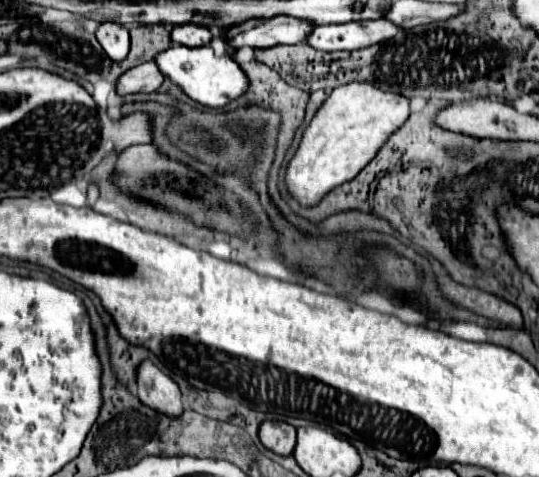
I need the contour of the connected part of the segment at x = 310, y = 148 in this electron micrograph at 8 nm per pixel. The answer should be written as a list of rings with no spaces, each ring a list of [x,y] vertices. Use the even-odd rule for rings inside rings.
[[[350,82],[334,88],[306,126],[286,166],[286,188],[290,196],[300,206],[318,206],[330,190],[352,180],[374,158],[388,136],[406,122],[408,114],[408,98],[382,92],[366,82]]]

